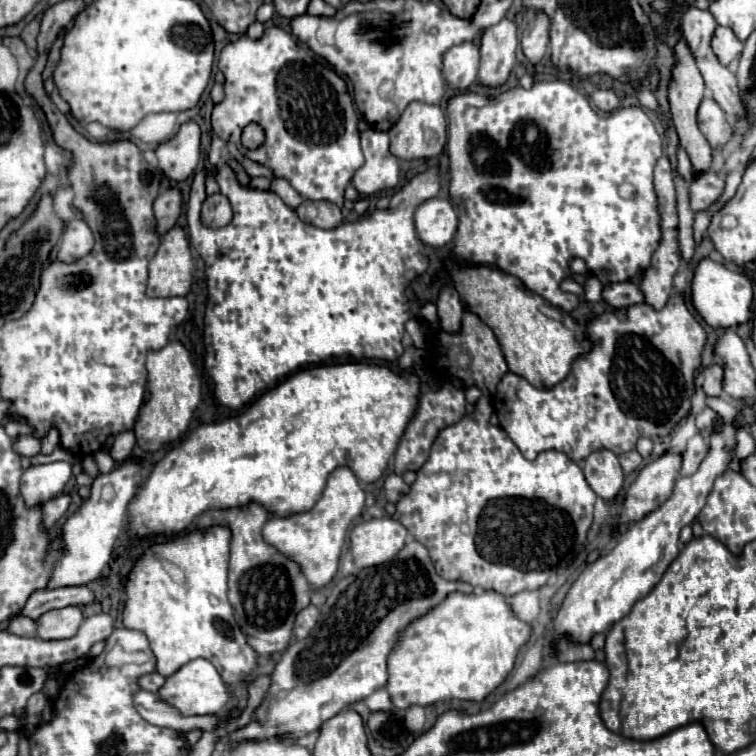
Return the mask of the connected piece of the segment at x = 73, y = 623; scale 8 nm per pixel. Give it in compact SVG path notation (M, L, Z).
M77 606L49 610L35 620L37 636L41 640L63 640L73 636L81 622L83 622L83 614Z

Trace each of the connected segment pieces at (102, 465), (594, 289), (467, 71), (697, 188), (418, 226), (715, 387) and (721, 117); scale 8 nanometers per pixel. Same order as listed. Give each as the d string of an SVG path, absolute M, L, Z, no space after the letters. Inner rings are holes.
M99 451L93 455L95 462L101 474L109 473L115 466L115 461L106 451Z
M589 276L585 282L585 300L599 302L601 300L601 288L603 288L603 284L595 276Z
M465 42L449 48L443 56L443 80L451 92L465 92L477 78L479 48L473 42Z
M701 172L689 182L689 198L691 198L691 210L701 212L707 210L721 194L723 194L725 182L715 176L713 172Z
M425 200L415 210L415 230L423 244L441 248L453 240L457 230L457 214L447 200Z
M717 364L707 366L701 370L701 376L703 376L705 396L721 396L723 394L723 390L721 390L721 366L717 366Z
M703 98L697 110L697 124L715 152L721 152L733 136L733 126L727 122L725 112L719 108L715 100Z

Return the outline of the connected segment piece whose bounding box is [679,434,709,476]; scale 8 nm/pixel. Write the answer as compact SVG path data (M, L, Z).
M701 434L693 436L689 442L687 442L687 448L685 452L681 454L681 470L679 470L679 476L691 476L693 472L697 472L701 460L705 458L705 452L707 452L707 444L705 444L705 438Z

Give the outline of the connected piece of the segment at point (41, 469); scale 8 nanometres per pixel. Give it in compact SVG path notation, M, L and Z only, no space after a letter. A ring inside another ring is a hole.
M51 462L51 464L31 466L21 476L21 494L25 504L33 508L59 496L65 484L69 482L69 478L71 478L69 462Z

